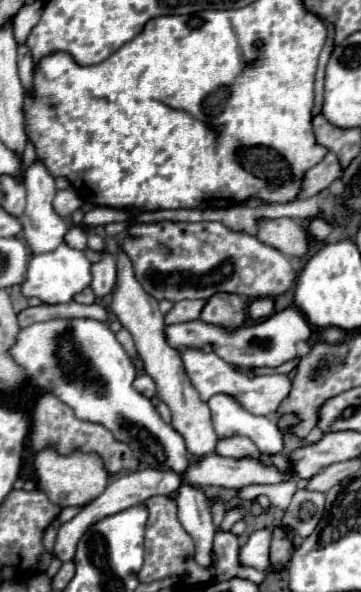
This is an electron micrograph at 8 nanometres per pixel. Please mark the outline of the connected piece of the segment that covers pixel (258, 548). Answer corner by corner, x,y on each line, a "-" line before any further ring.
261,528
251,534
247,544
239,550
241,566
253,566
261,572
269,570
269,544
271,544
271,528

